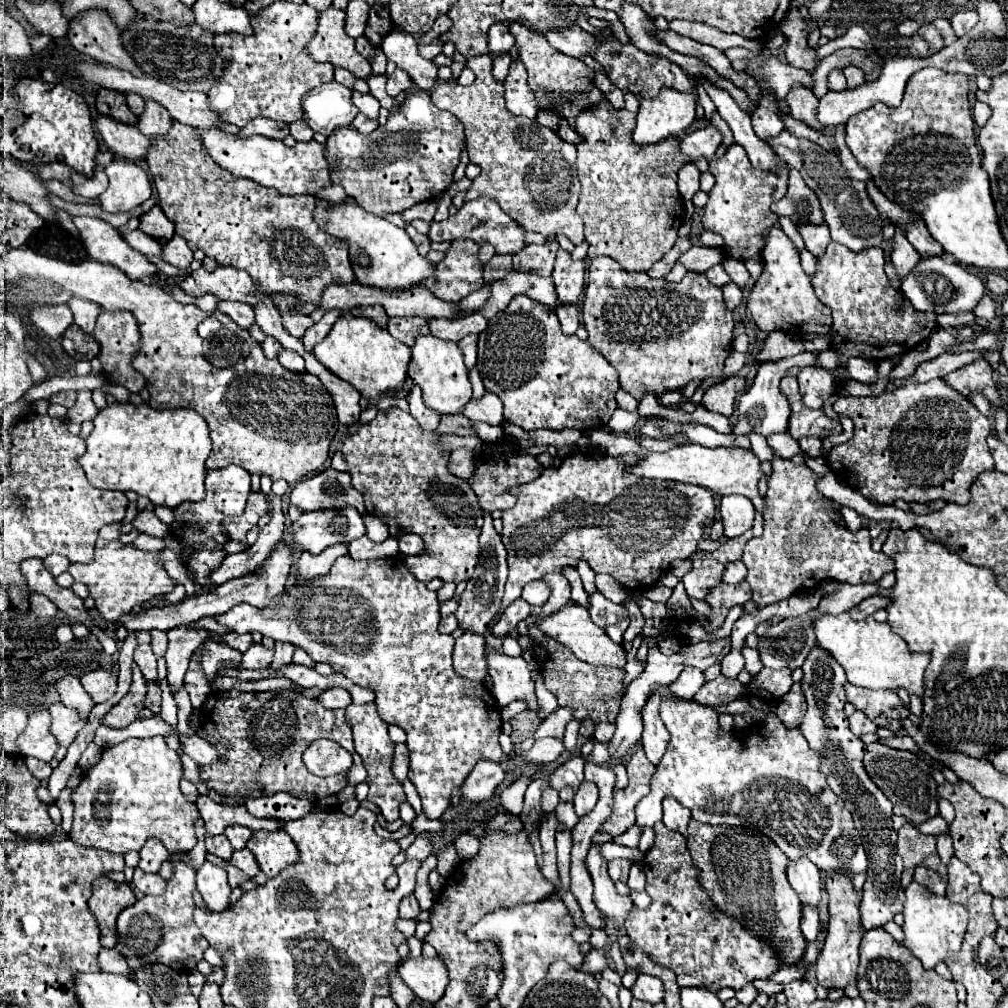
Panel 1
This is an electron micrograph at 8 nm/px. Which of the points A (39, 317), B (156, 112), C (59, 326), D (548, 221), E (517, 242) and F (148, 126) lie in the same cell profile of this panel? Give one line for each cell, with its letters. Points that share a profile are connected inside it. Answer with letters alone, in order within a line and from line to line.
A C
B F
D
E

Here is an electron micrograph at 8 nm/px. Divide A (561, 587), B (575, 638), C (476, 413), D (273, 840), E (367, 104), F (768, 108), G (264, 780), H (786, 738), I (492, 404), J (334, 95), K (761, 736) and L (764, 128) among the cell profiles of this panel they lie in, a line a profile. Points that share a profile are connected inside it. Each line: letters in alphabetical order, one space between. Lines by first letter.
A
B
C I
D
E
F L
G
H K
J

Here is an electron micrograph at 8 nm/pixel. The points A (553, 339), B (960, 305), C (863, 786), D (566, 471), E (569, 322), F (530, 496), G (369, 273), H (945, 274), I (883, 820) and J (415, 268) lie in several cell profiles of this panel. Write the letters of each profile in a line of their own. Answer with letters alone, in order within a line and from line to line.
A
B H
C I
D F
E
G J

